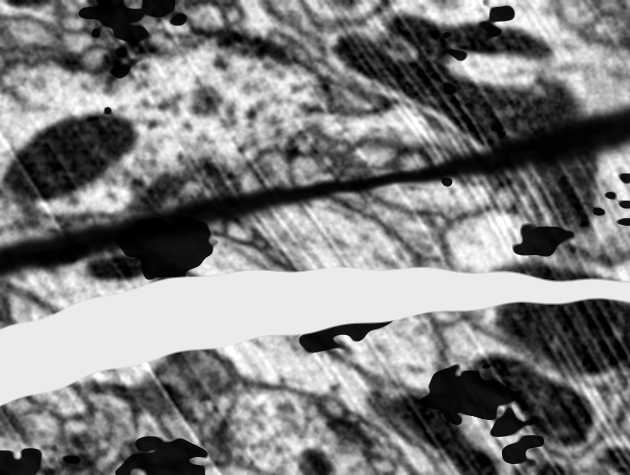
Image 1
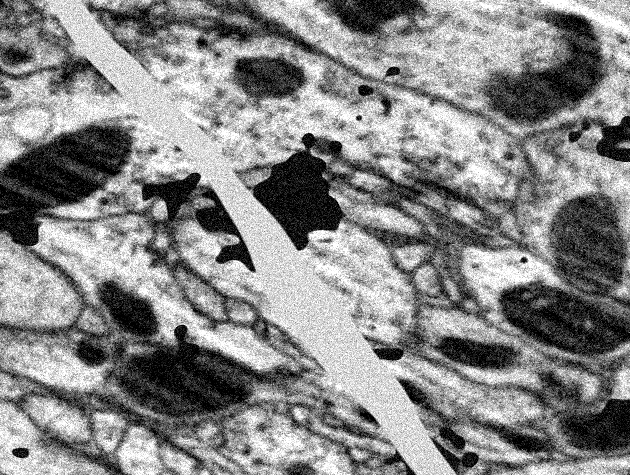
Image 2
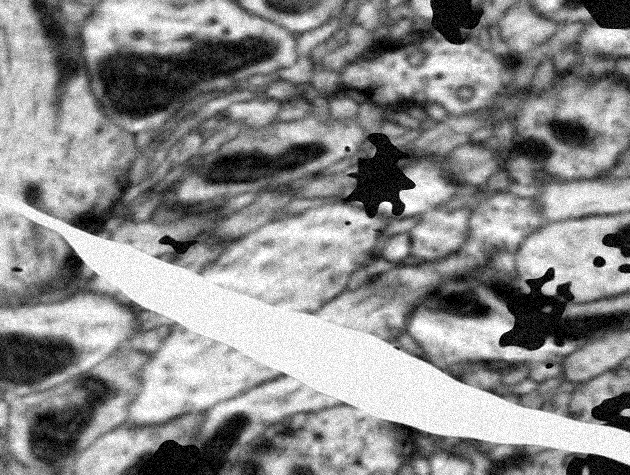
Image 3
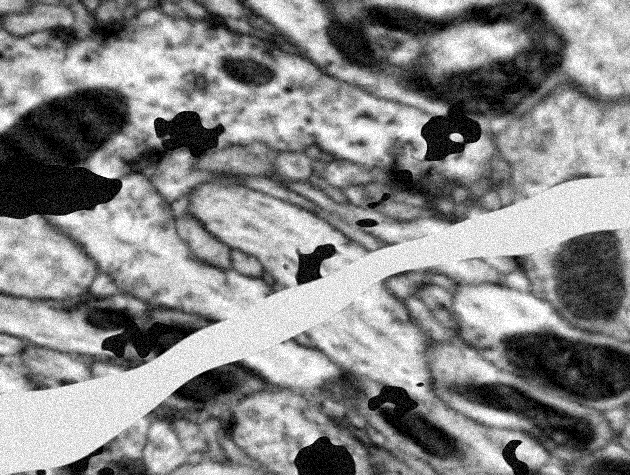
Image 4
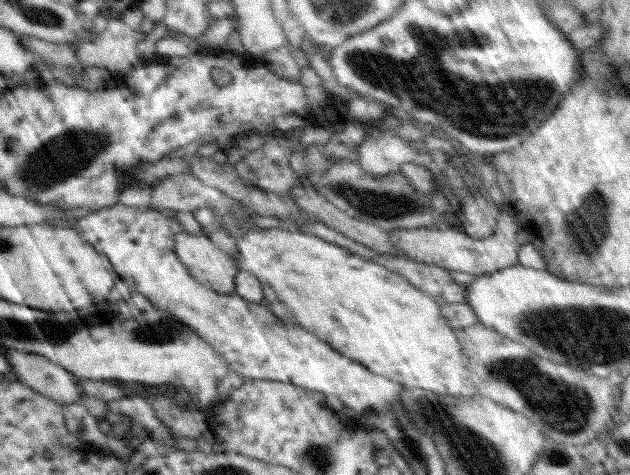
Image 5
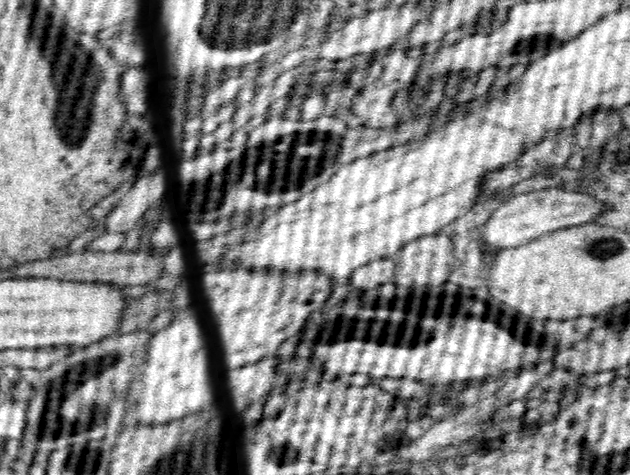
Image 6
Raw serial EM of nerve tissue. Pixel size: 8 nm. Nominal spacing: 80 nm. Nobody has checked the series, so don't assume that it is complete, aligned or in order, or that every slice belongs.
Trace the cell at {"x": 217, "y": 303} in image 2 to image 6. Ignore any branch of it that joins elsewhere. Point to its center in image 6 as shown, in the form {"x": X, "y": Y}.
{"x": 425, "y": 263}

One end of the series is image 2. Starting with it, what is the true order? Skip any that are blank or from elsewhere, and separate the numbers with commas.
2, 4, 1, 5, 3, 6

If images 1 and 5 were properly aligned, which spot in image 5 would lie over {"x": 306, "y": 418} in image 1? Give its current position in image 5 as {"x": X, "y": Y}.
{"x": 307, "y": 412}

